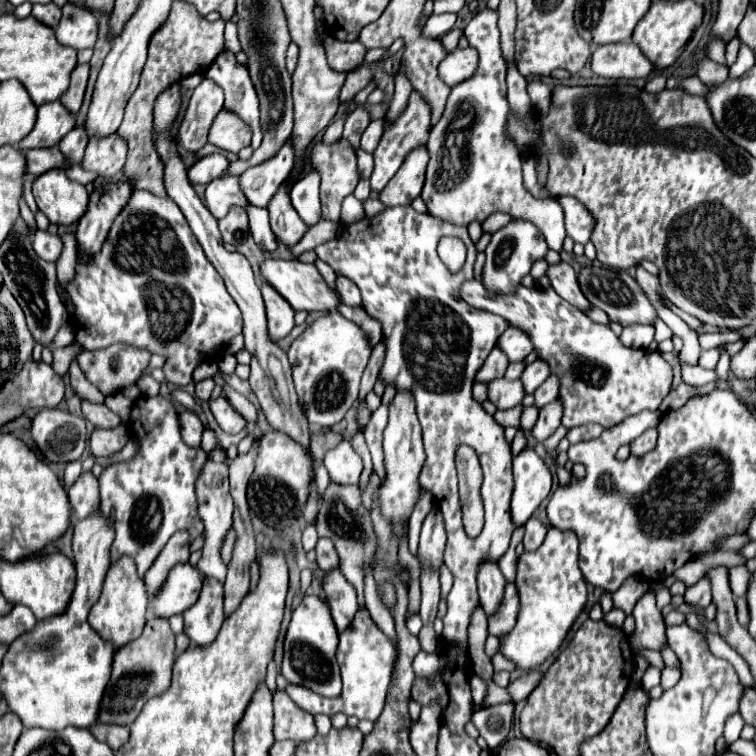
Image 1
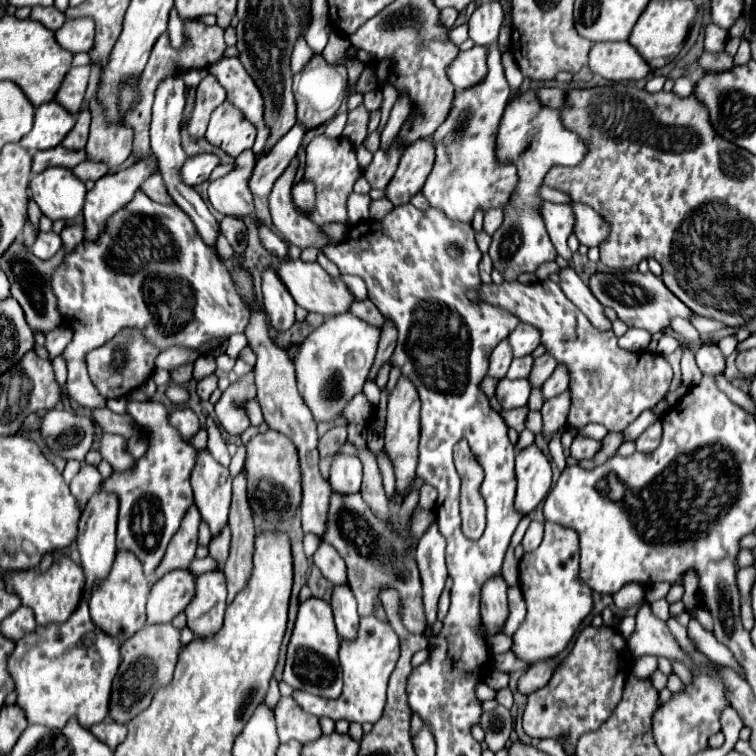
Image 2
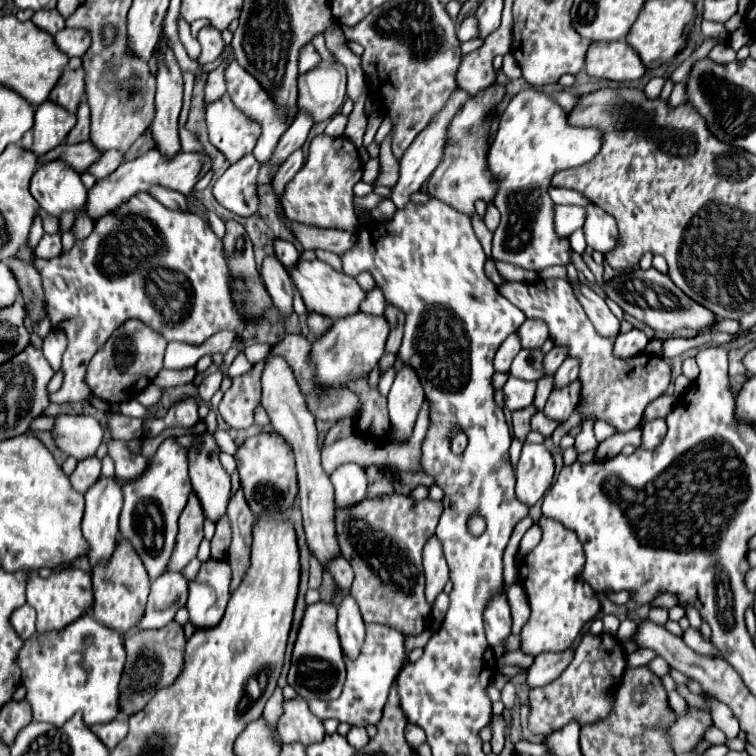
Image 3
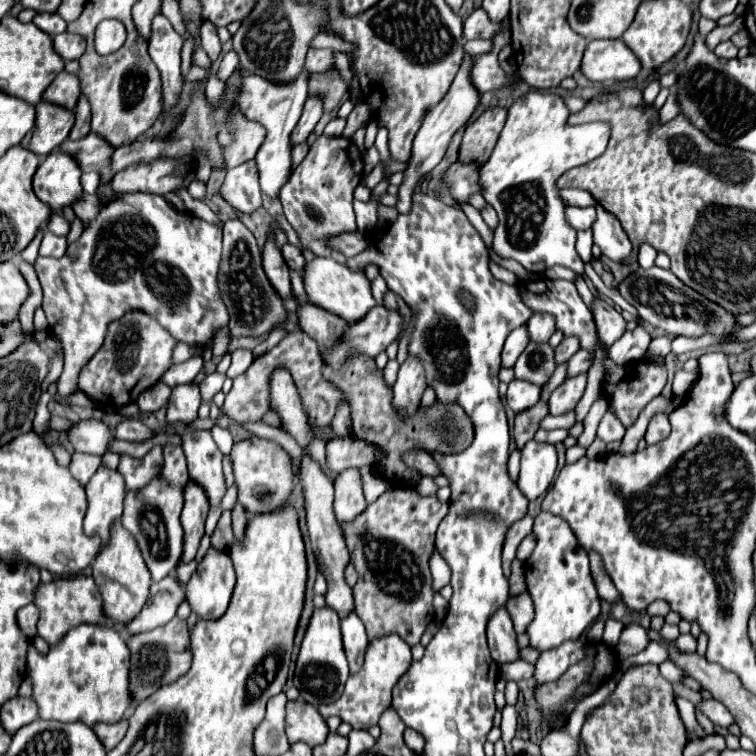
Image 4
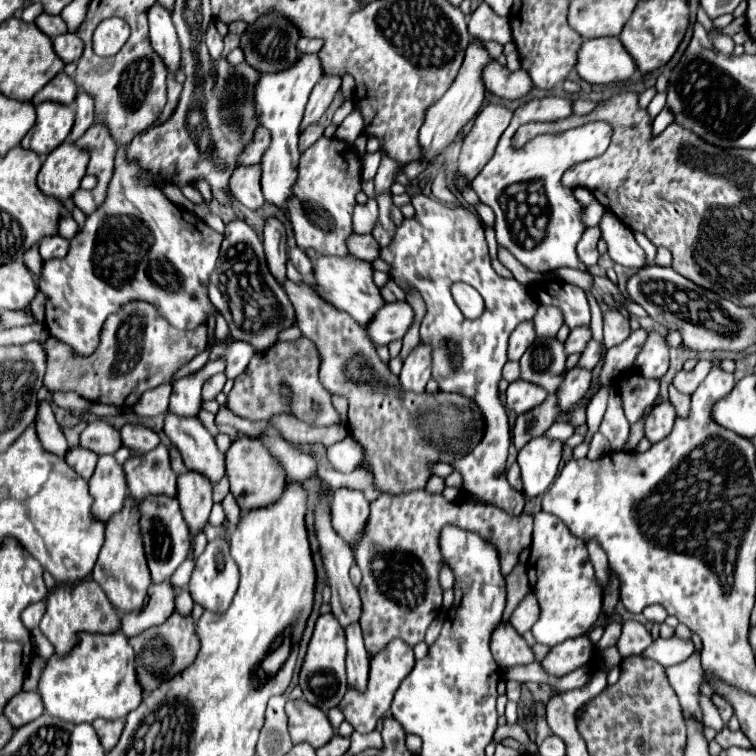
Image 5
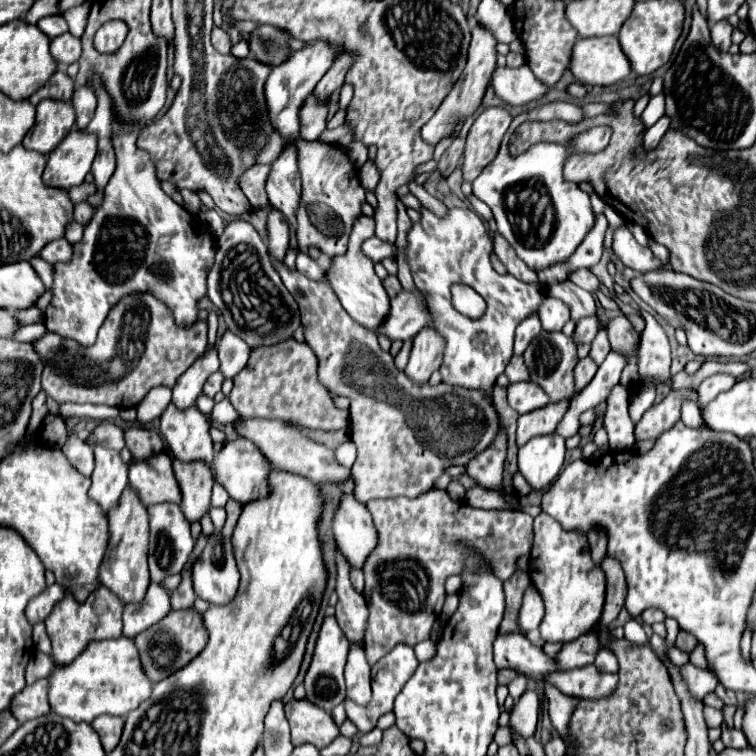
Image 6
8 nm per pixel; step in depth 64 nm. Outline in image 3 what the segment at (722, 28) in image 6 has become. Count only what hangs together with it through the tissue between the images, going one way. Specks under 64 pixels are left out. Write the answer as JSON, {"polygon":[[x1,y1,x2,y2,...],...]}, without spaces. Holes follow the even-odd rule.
{"polygon":[[726,42,714,46,714,50,712,50,708,56,710,56,714,62,720,62,720,64,730,64,732,60,736,60,736,52,734,52]]}

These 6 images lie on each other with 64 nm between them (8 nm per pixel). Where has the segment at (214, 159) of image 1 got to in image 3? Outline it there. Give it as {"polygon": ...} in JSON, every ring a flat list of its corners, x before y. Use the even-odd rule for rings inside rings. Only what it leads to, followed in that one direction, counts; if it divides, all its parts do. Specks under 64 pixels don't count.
{"polygon":[[148,150,146,154,138,156,136,160,122,164,114,174,96,182,96,186,88,192,88,212,94,220,98,220,106,212,112,212,120,204,124,204,134,194,148,192,152,186,164,186,164,188,176,190,180,194,190,194,190,190,198,182,198,178,210,170,210,164,212,164,210,158,202,156,202,154,180,152,180,156,176,156,176,160,164,160,164,156,160,156,160,152]]}

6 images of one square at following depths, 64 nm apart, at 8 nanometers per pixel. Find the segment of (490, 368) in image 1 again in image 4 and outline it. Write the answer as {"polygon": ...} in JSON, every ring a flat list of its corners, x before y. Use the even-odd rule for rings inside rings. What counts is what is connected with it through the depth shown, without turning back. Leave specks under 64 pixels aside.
{"polygon":[[524,326,516,328,508,338,506,338,506,344,504,344,504,350,502,350,502,366,508,368,508,366,514,366,518,356,524,352,524,348,528,346,528,330]]}

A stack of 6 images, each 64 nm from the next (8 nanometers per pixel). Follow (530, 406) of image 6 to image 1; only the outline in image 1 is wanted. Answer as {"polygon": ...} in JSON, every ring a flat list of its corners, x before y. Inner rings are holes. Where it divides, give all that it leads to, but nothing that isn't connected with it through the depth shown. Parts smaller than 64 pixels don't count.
{"polygon":[[496,378,488,384,488,394,490,400,498,406,498,410,502,408,514,408,522,402,522,398,526,396,524,386,520,380,506,380,506,378]]}

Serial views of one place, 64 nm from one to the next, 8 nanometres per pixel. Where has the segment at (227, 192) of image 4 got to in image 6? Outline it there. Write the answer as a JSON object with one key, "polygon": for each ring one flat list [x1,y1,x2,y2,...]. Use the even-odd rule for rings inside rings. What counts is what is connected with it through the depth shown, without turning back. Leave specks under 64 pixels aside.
{"polygon":[[256,164,252,166,250,170,246,170,240,178,240,188,244,190,244,194,248,196,250,204,256,208,266,208,270,204,268,200,268,194,266,194,266,180,268,180,268,172,270,172,270,166,262,166,262,164]]}

